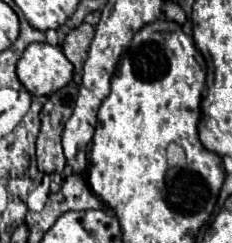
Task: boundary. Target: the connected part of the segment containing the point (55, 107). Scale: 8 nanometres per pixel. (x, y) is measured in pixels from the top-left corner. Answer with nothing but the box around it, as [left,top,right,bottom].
[37,82,77,174]

